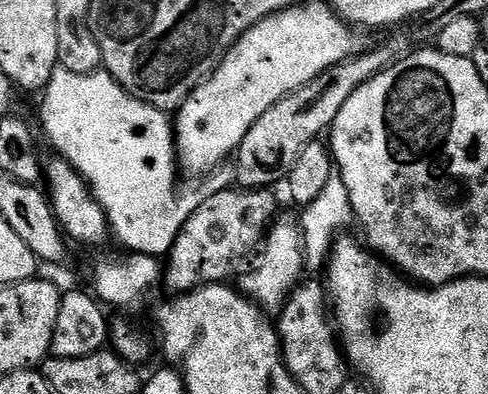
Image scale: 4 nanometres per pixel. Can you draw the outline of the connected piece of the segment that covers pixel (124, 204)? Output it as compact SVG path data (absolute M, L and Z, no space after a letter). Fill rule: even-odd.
M56 69L53 73L53 77L42 92L41 98L43 98L43 131L47 134L48 141L55 146L54 154L63 158L65 161L69 161L69 165L73 165L79 170L79 176L81 176L88 187L91 188L96 201L102 205L104 211L107 213L107 226L110 234L114 236L114 238L116 235L116 237L127 246L126 250L128 252L138 253L140 255L153 255L156 257L166 256L168 252L170 252L171 246L174 245L175 238L179 235L179 231L182 229L185 221L194 213L195 208L200 207L209 197L213 197L213 193L221 193L222 191L228 190L228 188L235 183L234 170L227 169L227 171L223 171L224 169L216 169L200 182L203 183L200 187L195 187L192 191L178 191L178 189L175 188L175 167L177 171L175 133L168 112L158 111L153 105L133 98L115 78L102 69L89 73L88 75L69 73L62 69Z

